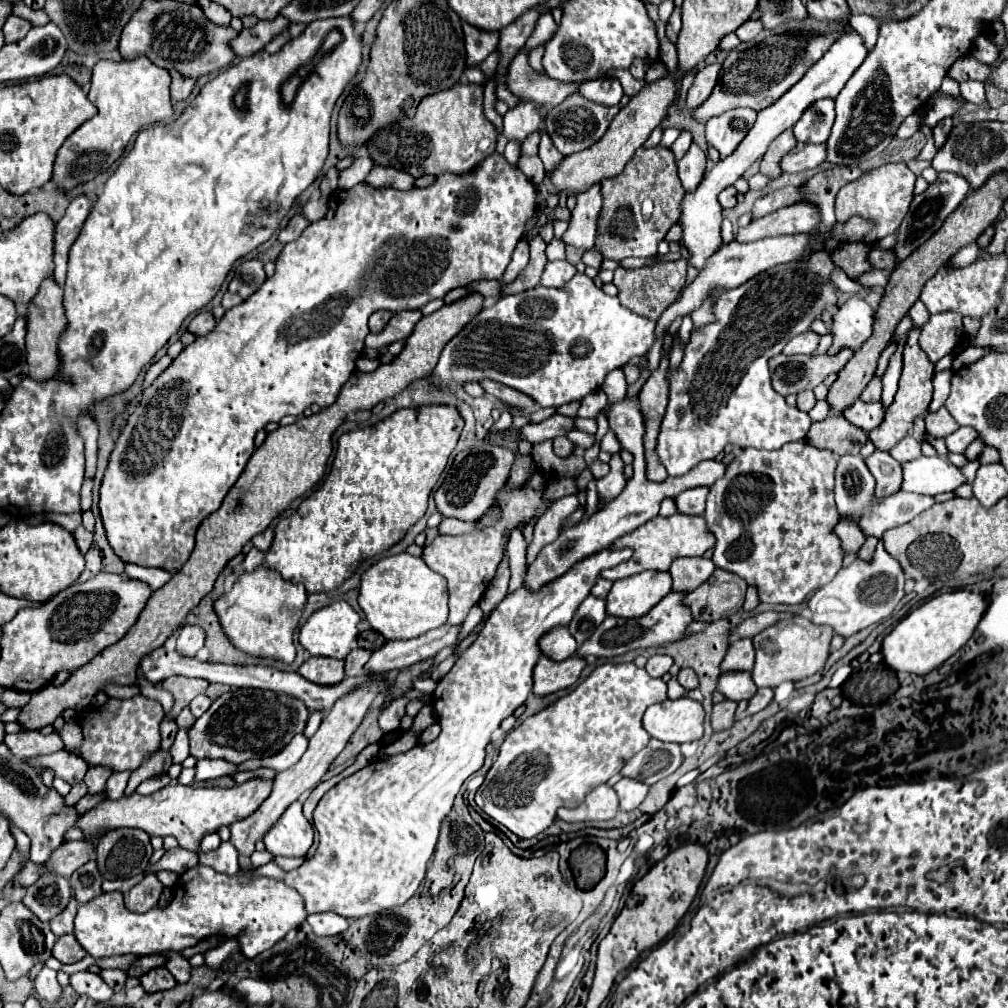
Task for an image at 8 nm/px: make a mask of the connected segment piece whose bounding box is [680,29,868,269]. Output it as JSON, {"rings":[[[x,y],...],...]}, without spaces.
{"rings":[[[848,29],[846,33],[840,35],[840,39],[836,39],[836,43],[824,53],[824,57],[814,63],[806,75],[790,89],[786,91],[776,103],[772,103],[772,107],[766,107],[764,111],[758,113],[758,119],[754,123],[754,127],[748,131],[748,135],[744,137],[744,141],[738,145],[738,149],[722,159],[720,163],[716,163],[702,179],[700,187],[694,193],[686,193],[684,199],[684,207],[682,207],[682,215],[680,215],[680,223],[684,227],[684,235],[682,241],[684,245],[690,249],[690,259],[688,263],[694,267],[702,267],[704,259],[708,259],[708,255],[712,255],[712,251],[716,251],[716,247],[720,247],[722,237],[720,237],[720,225],[722,225],[722,207],[718,203],[718,193],[722,189],[726,189],[728,185],[734,185],[736,179],[756,161],[760,159],[768,145],[786,129],[794,127],[796,121],[800,119],[800,115],[804,113],[804,109],[808,107],[808,103],[814,103],[816,99],[822,97],[836,97],[840,93],[840,89],[844,87],[844,83],[852,77],[852,73],[862,65],[862,61],[866,59],[868,49],[864,45],[864,39],[858,31]]]}

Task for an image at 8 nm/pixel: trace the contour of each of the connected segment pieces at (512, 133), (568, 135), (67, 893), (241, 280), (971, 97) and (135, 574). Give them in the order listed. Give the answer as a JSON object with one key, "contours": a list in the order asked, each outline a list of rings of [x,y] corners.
{"contours":[[[[520,101],[518,107],[510,109],[504,115],[502,135],[508,141],[524,141],[530,133],[534,133],[540,125],[540,115],[536,115],[536,107],[532,101]]],[[[574,93],[568,99],[564,99],[560,105],[552,107],[548,111],[548,119],[544,123],[546,123],[546,131],[552,135],[554,147],[562,155],[572,155],[576,151],[584,151],[584,149],[592,147],[596,141],[600,141],[602,135],[606,133],[606,129],[610,127],[612,119],[618,115],[618,111],[620,111],[618,105],[604,107],[604,105],[592,103],[592,101],[588,101],[588,99]]],[[[42,875],[36,885],[26,889],[22,903],[40,919],[50,921],[52,917],[60,915],[72,897],[72,889],[68,879],[56,875]]],[[[250,259],[236,267],[228,291],[240,295],[242,299],[248,299],[264,281],[266,281],[264,265],[258,259]]],[[[962,81],[960,93],[964,95],[966,101],[972,101],[972,103],[982,103],[986,99],[984,97],[984,83],[980,83],[980,81]]],[[[124,563],[124,569],[126,569],[128,577],[148,583],[154,591],[160,589],[166,581],[170,581],[174,577],[174,571],[166,571],[166,569],[158,569],[158,567],[140,567],[134,563]]]]}

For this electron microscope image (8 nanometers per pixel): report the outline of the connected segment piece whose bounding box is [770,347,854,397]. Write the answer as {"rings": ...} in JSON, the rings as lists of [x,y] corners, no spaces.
{"rings":[[[842,347],[838,353],[822,355],[776,355],[770,359],[772,387],[780,395],[798,395],[804,389],[814,389],[830,373],[838,373],[846,361],[854,355],[854,349]]]}

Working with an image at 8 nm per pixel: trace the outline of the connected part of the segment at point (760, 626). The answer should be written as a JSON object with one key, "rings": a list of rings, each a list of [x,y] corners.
{"rings":[[[766,611],[766,613],[754,615],[754,617],[742,621],[740,627],[736,627],[732,631],[732,635],[734,637],[754,637],[756,633],[760,633],[760,631],[772,627],[774,623],[778,623],[778,619],[780,619],[780,613],[778,611]]]}

